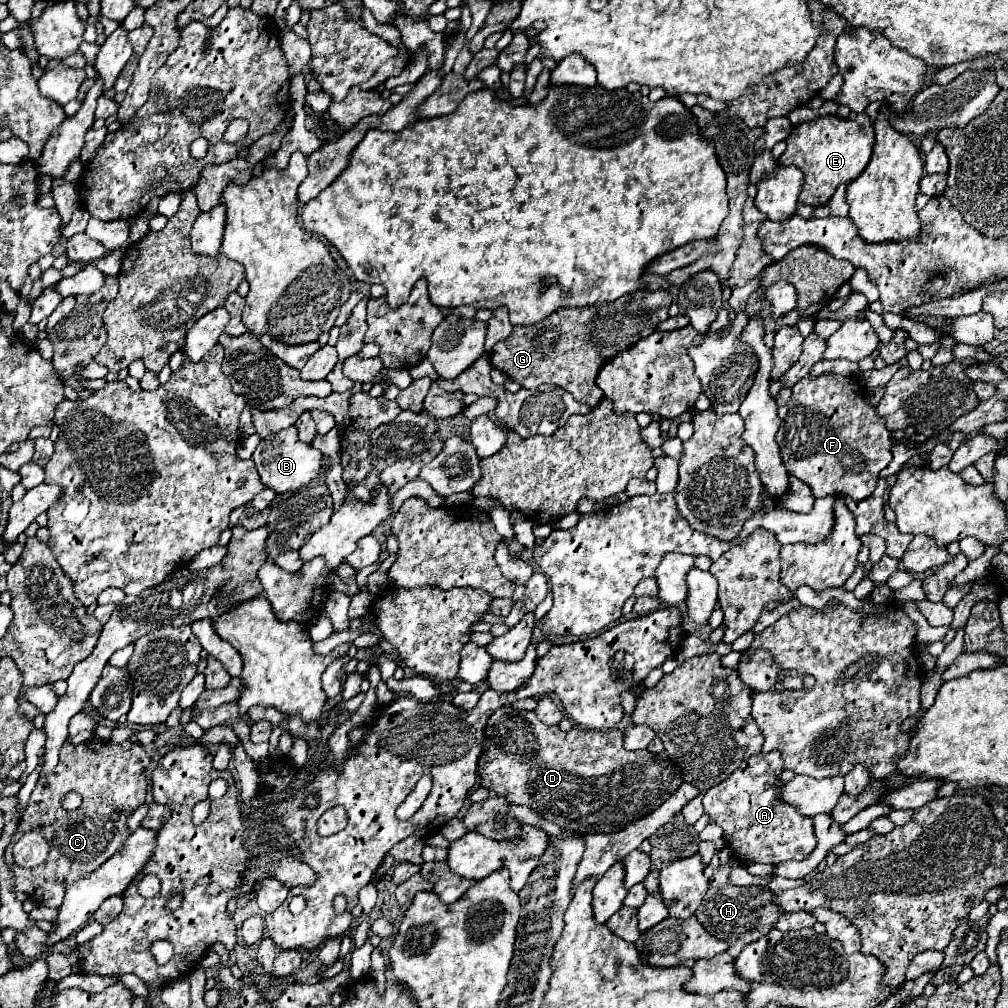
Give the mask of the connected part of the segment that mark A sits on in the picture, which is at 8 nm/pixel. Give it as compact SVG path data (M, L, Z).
M779 751L759 753L743 761L725 781L711 787L703 795L703 807L709 819L725 831L725 841L733 855L745 863L779 865L789 859L805 859L817 845L813 833L813 819L797 811L795 805L781 799L779 791L783 761Z

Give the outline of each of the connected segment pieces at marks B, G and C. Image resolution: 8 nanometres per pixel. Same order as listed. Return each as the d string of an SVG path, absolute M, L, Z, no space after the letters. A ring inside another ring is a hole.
M289 427L289 429L273 433L273 437L261 439L261 443L257 445L251 459L255 463L255 469L257 469L263 485L283 495L283 493L307 487L319 475L325 457L321 451L313 449L309 443L297 441L297 429Z
M645 289L597 307L561 309L533 323L533 327L513 327L507 339L495 343L489 359L495 369L525 389L553 383L569 391L577 401L595 407L603 399L603 391L595 385L599 369L619 353L633 347L637 341L649 337L657 323L669 317L669 305L671 295L667 291Z
M91 739L77 747L63 743L59 763L53 773L37 783L31 793L27 811L23 813L11 845L27 831L41 833L51 849L45 863L33 869L11 867L15 875L13 891L23 891L31 901L45 907L61 907L65 889L99 869L113 853L117 853L131 835L127 819L145 803L147 779L145 769L149 755L141 743L123 743ZM67 793L79 793L83 805L77 811L65 811L61 801Z

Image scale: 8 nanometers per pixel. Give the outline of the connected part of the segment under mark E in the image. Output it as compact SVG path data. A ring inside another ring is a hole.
M859 113L853 121L839 115L823 115L817 121L795 125L785 143L787 149L779 157L779 167L799 167L805 175L799 203L819 207L831 199L841 183L849 183L857 175L861 175L861 171L869 163L873 149L873 123L865 113Z

